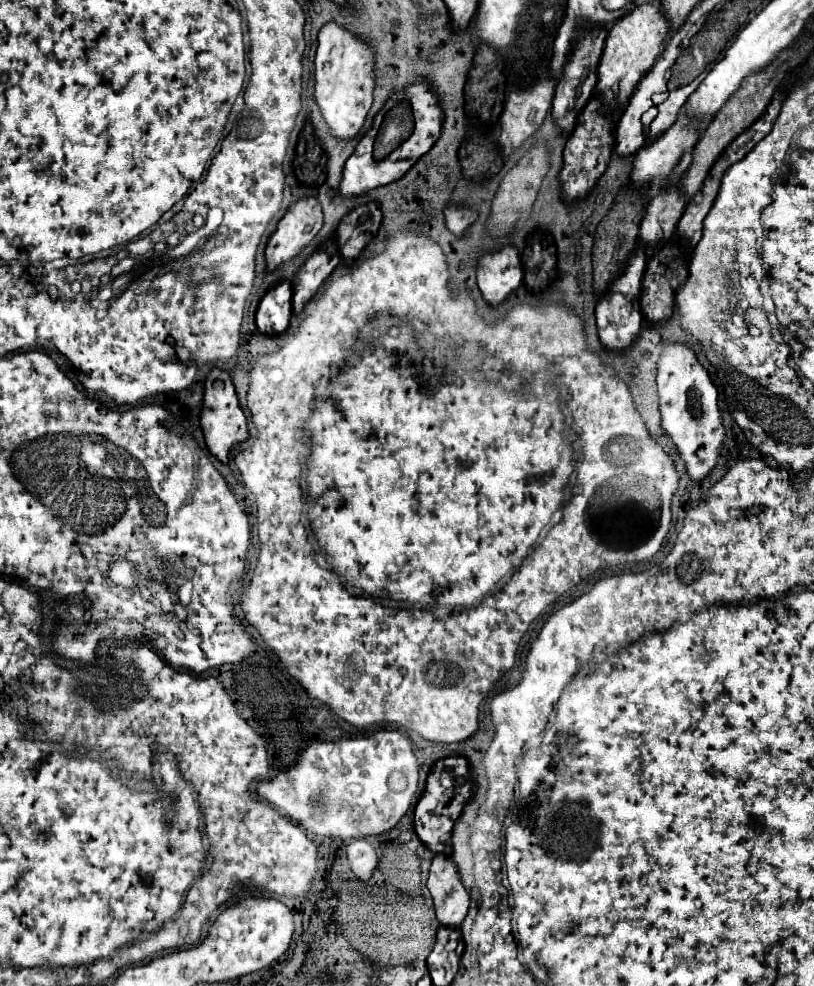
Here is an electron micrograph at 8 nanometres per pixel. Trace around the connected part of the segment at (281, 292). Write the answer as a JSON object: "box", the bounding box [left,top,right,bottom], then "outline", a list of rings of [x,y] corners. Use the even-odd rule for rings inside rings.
{"box":[256,281,292,335],"outline":[[[280,281],[266,291],[256,311],[256,325],[260,333],[276,335],[288,329],[292,317],[292,283]]]}

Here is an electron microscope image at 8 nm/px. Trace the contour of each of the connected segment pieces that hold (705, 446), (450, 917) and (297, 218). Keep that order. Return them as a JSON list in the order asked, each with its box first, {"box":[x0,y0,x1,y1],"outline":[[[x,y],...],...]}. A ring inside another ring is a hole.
[{"box":[658,343,724,483],"outline":[[[666,343],[662,347],[658,359],[658,395],[662,429],[670,435],[686,461],[690,479],[700,483],[718,461],[720,445],[724,441],[724,425],[718,411],[718,389],[690,347],[682,343]]]},{"box":[428,855,470,927],"outline":[[[434,855],[428,889],[434,899],[436,917],[444,927],[458,927],[470,907],[470,895],[462,885],[456,863],[448,855]]]},{"box":[266,197,322,271],"outline":[[[304,197],[290,205],[266,245],[268,269],[274,271],[284,261],[296,257],[320,231],[322,207],[314,197]]]}]

